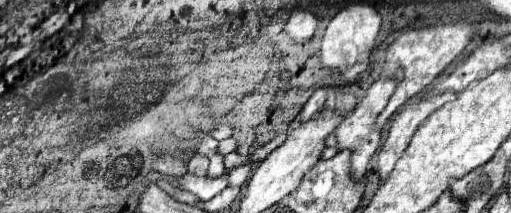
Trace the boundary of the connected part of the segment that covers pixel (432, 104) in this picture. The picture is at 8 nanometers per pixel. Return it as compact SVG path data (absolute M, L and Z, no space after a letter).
M443 91L443 93L431 95L427 99L413 99L411 103L403 105L393 115L391 127L389 127L389 137L379 151L379 175L381 175L381 179L387 179L387 173L393 171L397 159L407 149L407 145L409 145L415 129L419 127L419 123L423 119L427 119L433 111L443 107L445 103L453 101L455 97L457 97L457 93Z

